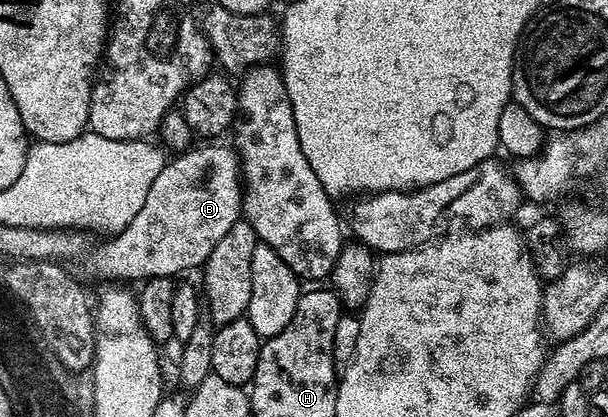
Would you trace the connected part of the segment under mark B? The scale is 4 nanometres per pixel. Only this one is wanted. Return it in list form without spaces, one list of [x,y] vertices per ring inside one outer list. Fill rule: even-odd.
[[[203,143],[203,146],[200,147],[200,149],[197,149],[198,147],[191,147],[187,149],[186,152],[180,152],[178,155],[172,156],[170,160],[166,162],[163,166],[163,170],[161,171],[161,175],[157,175],[157,179],[153,179],[153,187],[149,187],[149,195],[145,195],[145,203],[141,203],[141,211],[137,211],[137,215],[133,215],[133,223],[129,223],[129,227],[125,227],[120,233],[108,236],[101,245],[96,244],[94,248],[92,248],[91,252],[87,254],[85,258],[85,264],[87,264],[87,273],[91,277],[104,277],[104,282],[107,283],[131,283],[127,281],[136,281],[136,283],[142,283],[144,281],[147,281],[150,277],[170,277],[172,279],[178,278],[180,275],[178,273],[183,273],[186,271],[186,269],[195,269],[198,270],[202,265],[207,262],[209,259],[209,255],[213,251],[213,247],[217,247],[217,243],[221,240],[221,238],[224,237],[226,233],[229,232],[229,227],[233,227],[233,223],[237,223],[241,219],[241,214],[243,212],[243,195],[245,192],[245,182],[241,176],[241,166],[239,164],[239,154],[235,152],[234,148],[230,144],[227,145],[219,145],[223,143]]]

